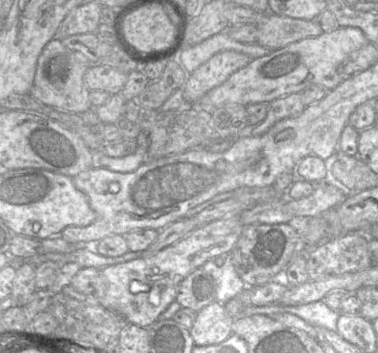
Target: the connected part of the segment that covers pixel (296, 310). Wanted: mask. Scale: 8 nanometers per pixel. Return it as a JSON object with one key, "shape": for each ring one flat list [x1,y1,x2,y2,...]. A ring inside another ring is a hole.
{"shape":[[324,301,296,306,284,306,281,304,250,306,244,308,242,316,274,316,279,313,290,313,303,319,313,327,322,327,332,332,337,332,337,321,340,313,330,309]]}

